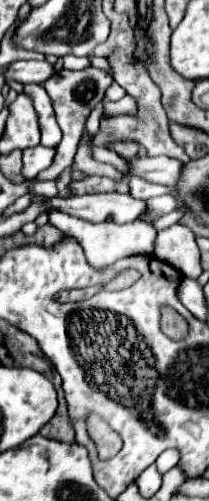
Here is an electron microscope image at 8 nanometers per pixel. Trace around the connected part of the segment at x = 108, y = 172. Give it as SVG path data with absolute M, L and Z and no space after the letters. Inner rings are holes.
M84 131L82 137L80 137L76 159L74 159L74 169L84 173L85 176L106 176L116 179L116 181L122 178L122 174L114 166L100 163L92 157L92 135L88 131Z

